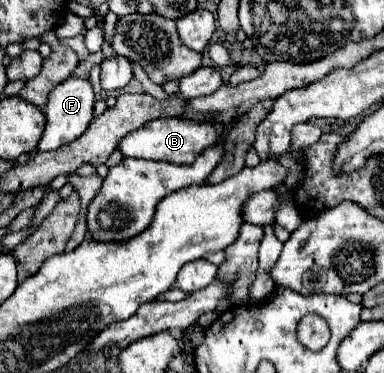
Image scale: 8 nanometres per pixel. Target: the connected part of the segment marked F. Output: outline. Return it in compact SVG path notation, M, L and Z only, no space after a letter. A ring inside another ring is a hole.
M71 76L63 84L55 86L55 90L49 94L49 100L45 106L47 124L45 124L45 132L39 140L37 150L49 152L49 150L55 150L59 146L65 146L65 144L77 140L87 130L87 124L91 124L91 120L93 120L93 104L95 104L95 94L93 94L93 88L87 78Z

